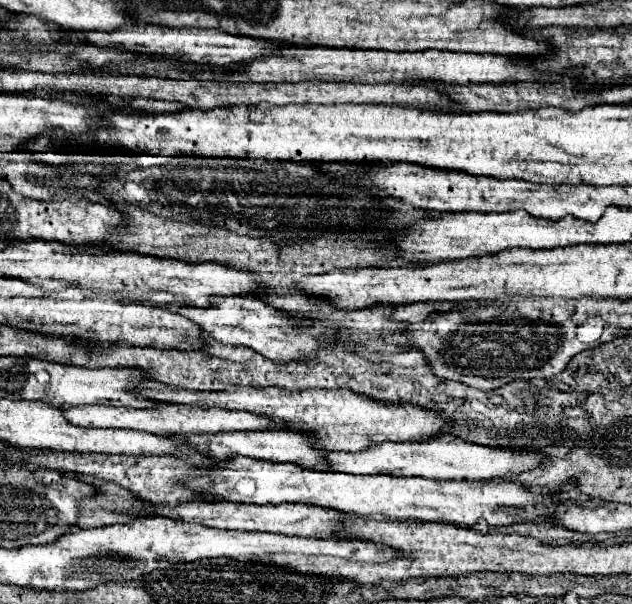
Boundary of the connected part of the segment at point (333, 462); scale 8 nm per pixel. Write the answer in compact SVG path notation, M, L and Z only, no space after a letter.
M430 437L426 441L404 441L404 443L382 443L368 449L362 449L358 453L326 453L326 461L330 471L336 473L352 473L352 475L394 475L394 477L424 477L424 479L436 479L436 481L490 481L496 477L504 477L506 473L522 473L538 467L538 463L544 457L540 453L522 453L512 449L494 449L484 445L472 445L458 439L438 439Z

